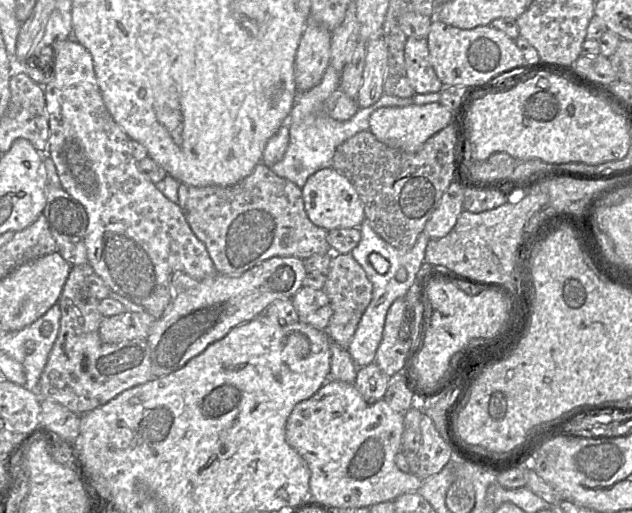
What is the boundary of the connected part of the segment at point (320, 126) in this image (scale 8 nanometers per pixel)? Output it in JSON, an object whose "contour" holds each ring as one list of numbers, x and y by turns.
{"contour":[[333,67,327,68,321,82,306,92,297,90,294,106,287,120,289,144,281,161,270,167,279,177,285,178,300,189,307,179,318,170,332,167,333,156,338,146,355,134,369,130,371,114,382,107,404,107,413,104,412,98,400,98,395,95,383,94,373,105,359,108,356,114,347,121,337,121,325,111,325,101,334,90,339,88,340,74]]}

